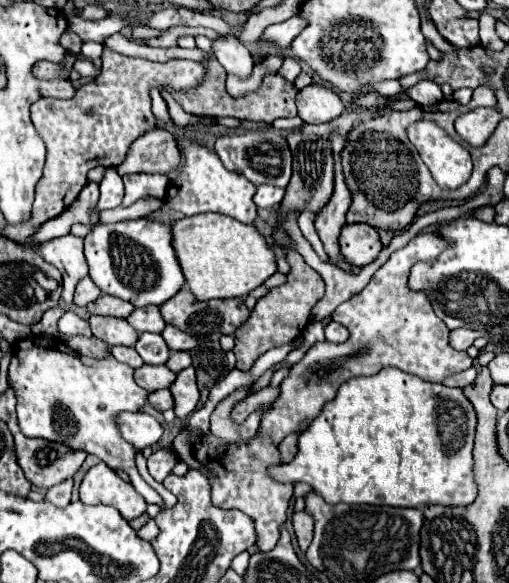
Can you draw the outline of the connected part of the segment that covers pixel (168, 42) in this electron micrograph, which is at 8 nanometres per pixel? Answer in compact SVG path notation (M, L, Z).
M170 27L164 35L160 35L156 39L150 39L146 43L152 45L152 47L160 47L160 49L172 49L172 47L178 47L178 37L182 37L182 35L192 35L192 37L206 35L210 39L216 39L218 37L216 31L204 29L204 27Z

